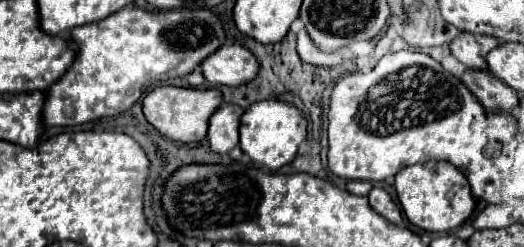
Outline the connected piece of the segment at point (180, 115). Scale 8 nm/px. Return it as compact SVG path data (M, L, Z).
M157 87L143 99L145 119L165 137L191 143L201 141L207 135L207 123L213 111L221 105L221 93L217 89L195 89L195 87Z

